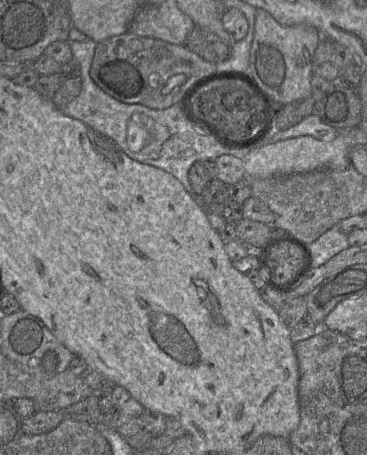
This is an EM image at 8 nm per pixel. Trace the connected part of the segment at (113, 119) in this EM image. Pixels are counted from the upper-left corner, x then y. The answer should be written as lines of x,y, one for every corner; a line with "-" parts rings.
68,40
73,59
81,69
82,87
80,94
64,107
58,107
68,117
82,121
96,132
110,138
130,158
163,169
177,178
195,202
205,210
202,195
197,195
190,184
188,172
197,161
216,160
221,155
233,155
243,159
250,149
237,150
228,147
208,130
197,127
190,119
184,102
176,103
166,109
152,109
141,104
128,104
105,93
90,76
97,43

